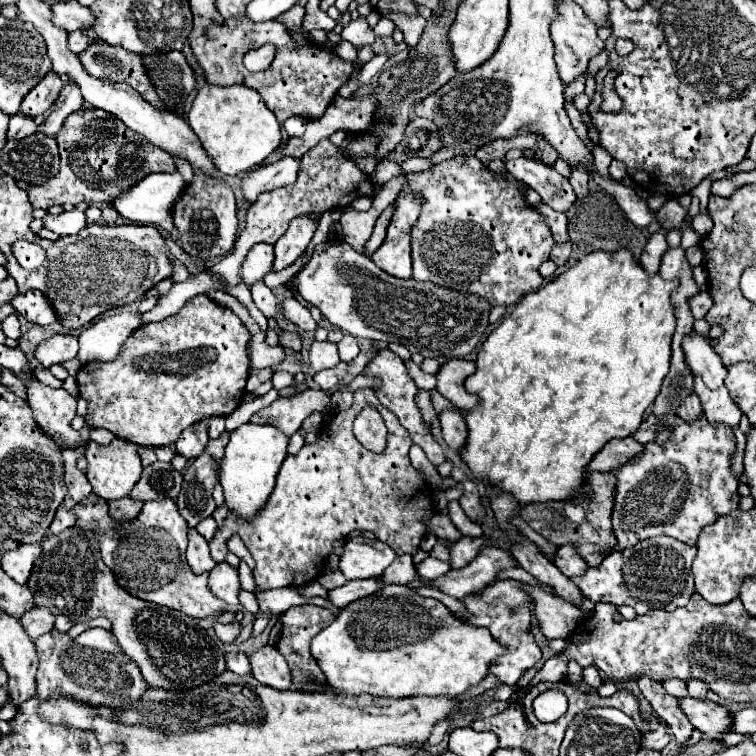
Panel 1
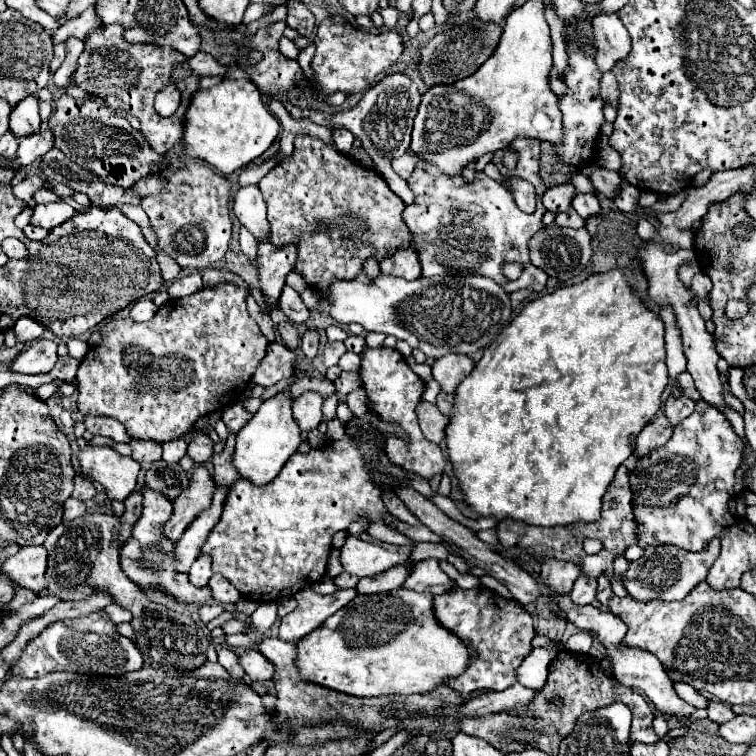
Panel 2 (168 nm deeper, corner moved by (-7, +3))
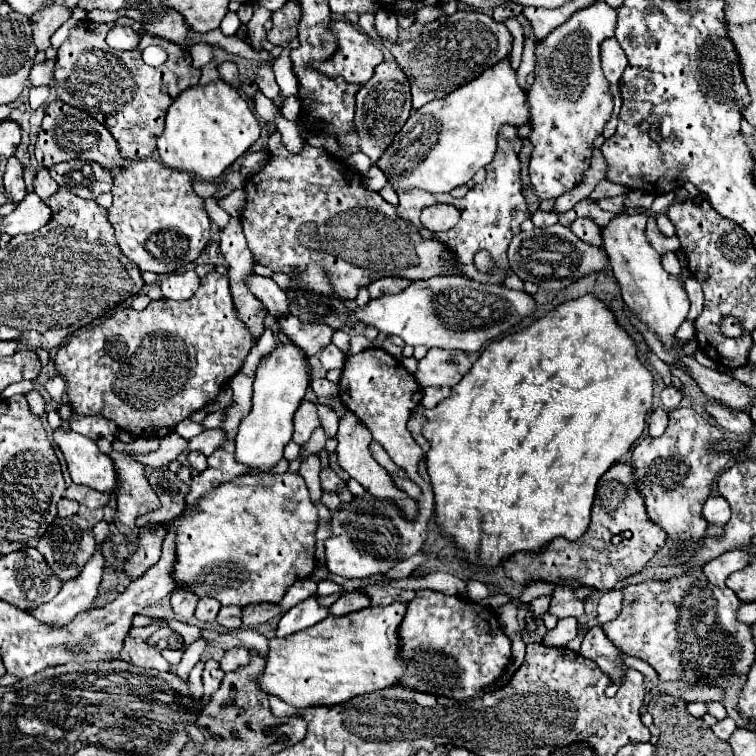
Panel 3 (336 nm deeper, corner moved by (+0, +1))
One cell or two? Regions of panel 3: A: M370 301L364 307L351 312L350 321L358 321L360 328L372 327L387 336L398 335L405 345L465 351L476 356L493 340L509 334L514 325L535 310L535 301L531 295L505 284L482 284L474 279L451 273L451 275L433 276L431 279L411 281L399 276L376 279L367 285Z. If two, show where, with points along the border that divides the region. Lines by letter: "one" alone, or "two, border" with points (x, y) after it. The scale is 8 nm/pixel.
A: two, border (411, 281), (394, 293), (381, 294), (371, 299)

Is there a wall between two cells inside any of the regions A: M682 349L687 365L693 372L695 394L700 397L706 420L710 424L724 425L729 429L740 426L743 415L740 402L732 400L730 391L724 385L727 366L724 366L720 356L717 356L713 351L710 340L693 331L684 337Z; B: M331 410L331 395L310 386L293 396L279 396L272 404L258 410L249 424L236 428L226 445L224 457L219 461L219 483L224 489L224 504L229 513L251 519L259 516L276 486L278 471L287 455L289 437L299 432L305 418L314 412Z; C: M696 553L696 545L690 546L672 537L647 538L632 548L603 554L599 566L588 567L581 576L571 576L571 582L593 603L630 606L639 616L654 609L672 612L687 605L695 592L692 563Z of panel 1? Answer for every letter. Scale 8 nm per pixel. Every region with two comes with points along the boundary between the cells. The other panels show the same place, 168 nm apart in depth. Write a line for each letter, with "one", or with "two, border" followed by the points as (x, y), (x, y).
A: one
B: two, border (249, 424), (273, 425), (288, 437)
C: one

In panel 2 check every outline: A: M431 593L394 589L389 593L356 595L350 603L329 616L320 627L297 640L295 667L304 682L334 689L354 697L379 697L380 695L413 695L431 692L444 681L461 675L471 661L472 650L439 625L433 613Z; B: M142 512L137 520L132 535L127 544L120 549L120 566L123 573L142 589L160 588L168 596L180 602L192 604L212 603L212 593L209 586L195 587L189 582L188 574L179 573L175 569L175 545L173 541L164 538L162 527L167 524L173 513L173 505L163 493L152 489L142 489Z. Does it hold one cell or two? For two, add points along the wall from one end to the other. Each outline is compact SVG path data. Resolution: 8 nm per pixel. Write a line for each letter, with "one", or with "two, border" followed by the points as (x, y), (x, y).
A: one
B: one

